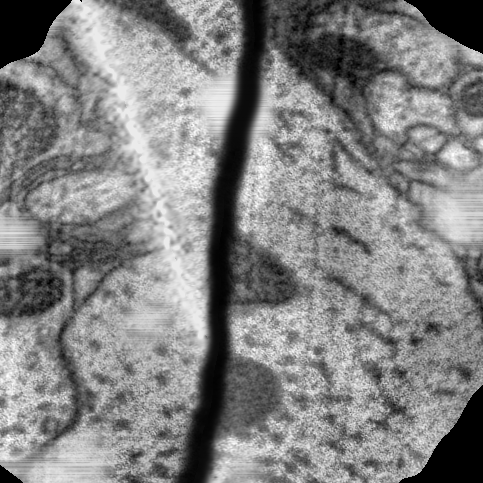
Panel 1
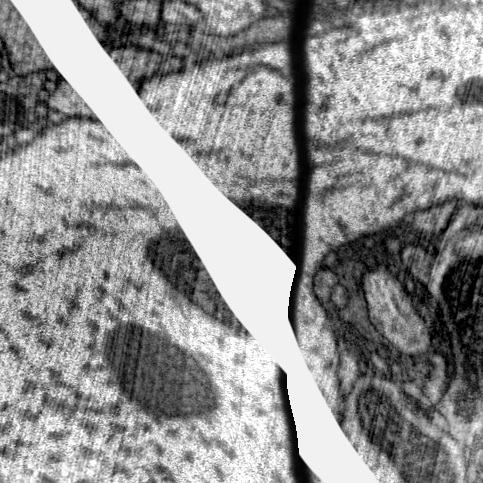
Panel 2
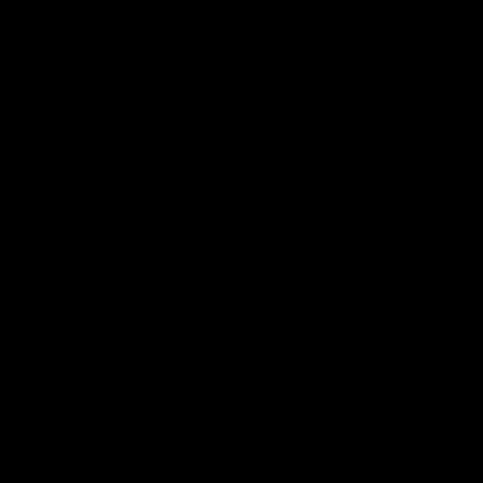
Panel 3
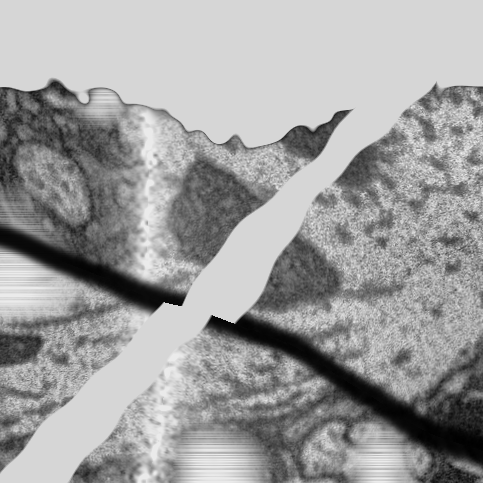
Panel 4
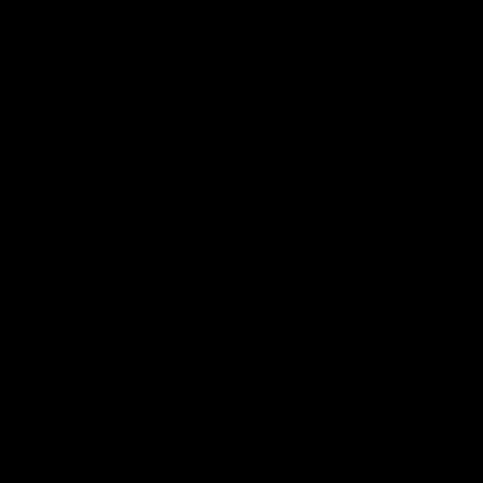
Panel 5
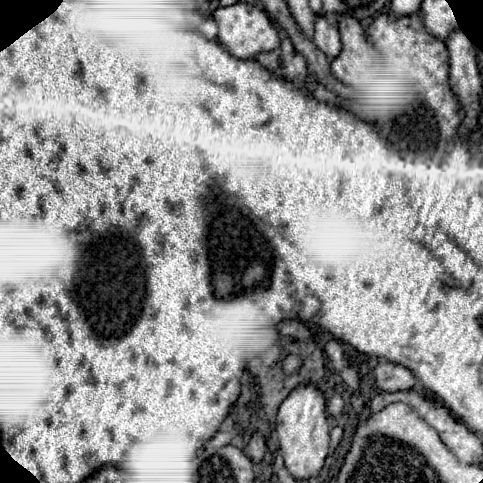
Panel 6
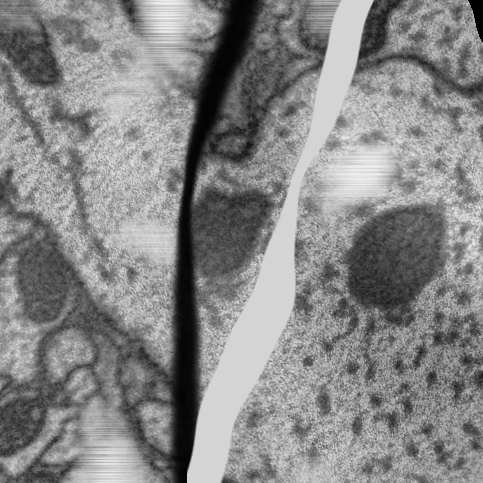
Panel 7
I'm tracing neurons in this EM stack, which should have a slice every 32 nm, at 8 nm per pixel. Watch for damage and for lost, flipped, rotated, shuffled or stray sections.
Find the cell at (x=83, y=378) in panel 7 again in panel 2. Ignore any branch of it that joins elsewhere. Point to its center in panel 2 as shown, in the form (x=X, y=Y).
(x=177, y=12)

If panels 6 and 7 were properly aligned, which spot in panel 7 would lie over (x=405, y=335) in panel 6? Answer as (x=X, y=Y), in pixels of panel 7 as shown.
(x=141, y=96)

